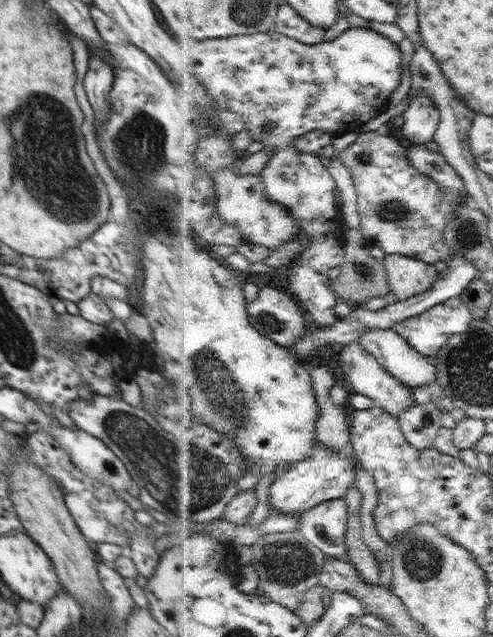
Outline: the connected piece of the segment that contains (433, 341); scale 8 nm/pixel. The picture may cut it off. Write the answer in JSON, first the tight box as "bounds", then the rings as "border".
{"bounds":[394,297,475,359],"border":[[[457,297],[434,306],[425,314],[408,318],[396,324],[394,329],[407,338],[408,342],[419,350],[423,356],[437,359],[439,353],[442,352],[442,348],[450,342],[453,335],[465,334],[470,330],[470,327],[475,322],[474,317],[474,312],[463,297]]]}

